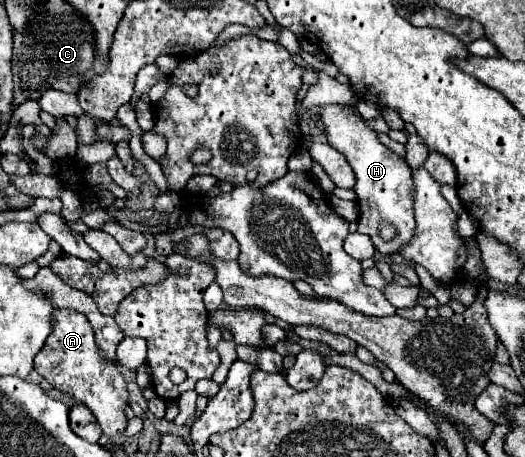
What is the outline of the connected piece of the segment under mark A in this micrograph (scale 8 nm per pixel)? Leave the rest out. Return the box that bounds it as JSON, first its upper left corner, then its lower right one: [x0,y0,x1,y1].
[34,309,128,437]

